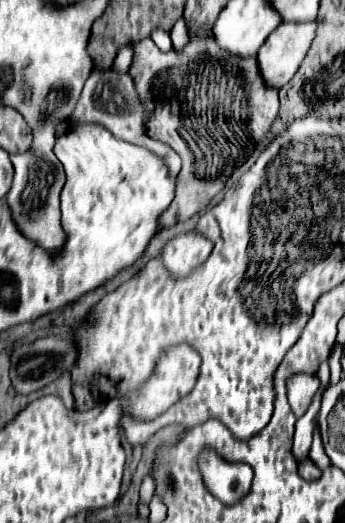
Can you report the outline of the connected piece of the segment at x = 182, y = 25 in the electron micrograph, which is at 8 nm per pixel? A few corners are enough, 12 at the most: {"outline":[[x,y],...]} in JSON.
{"outline":[[179,18],[171,28],[175,50],[189,42],[189,26]]}

